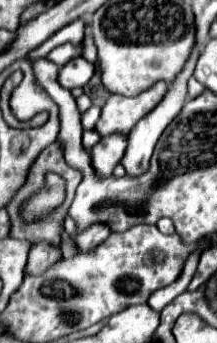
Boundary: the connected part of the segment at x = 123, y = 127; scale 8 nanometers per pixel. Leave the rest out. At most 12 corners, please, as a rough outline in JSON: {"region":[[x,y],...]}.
{"region":[[159,81],[137,97],[111,95],[95,129],[127,135],[165,97]]}

